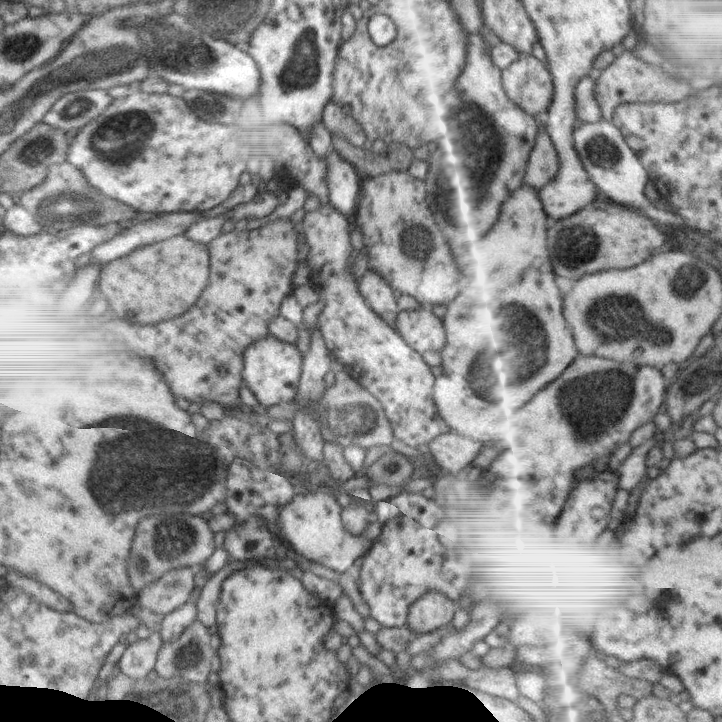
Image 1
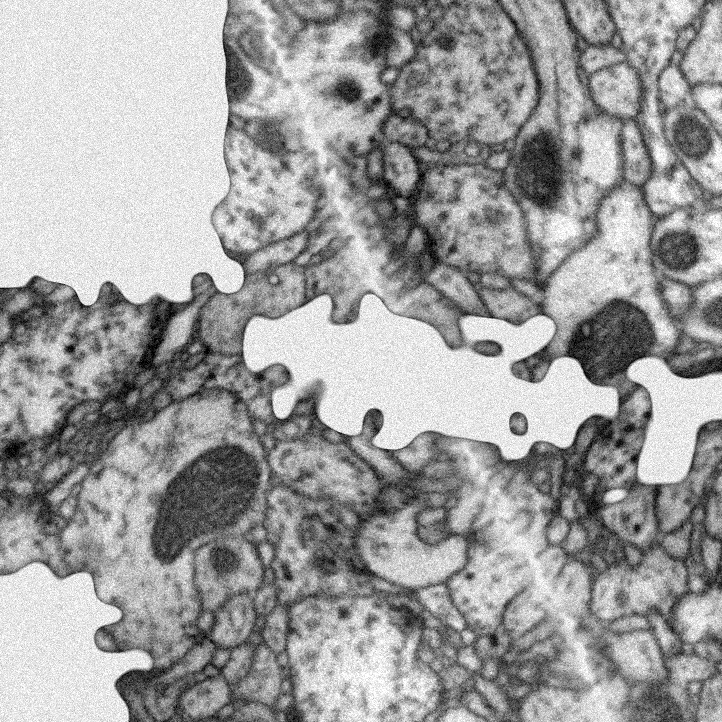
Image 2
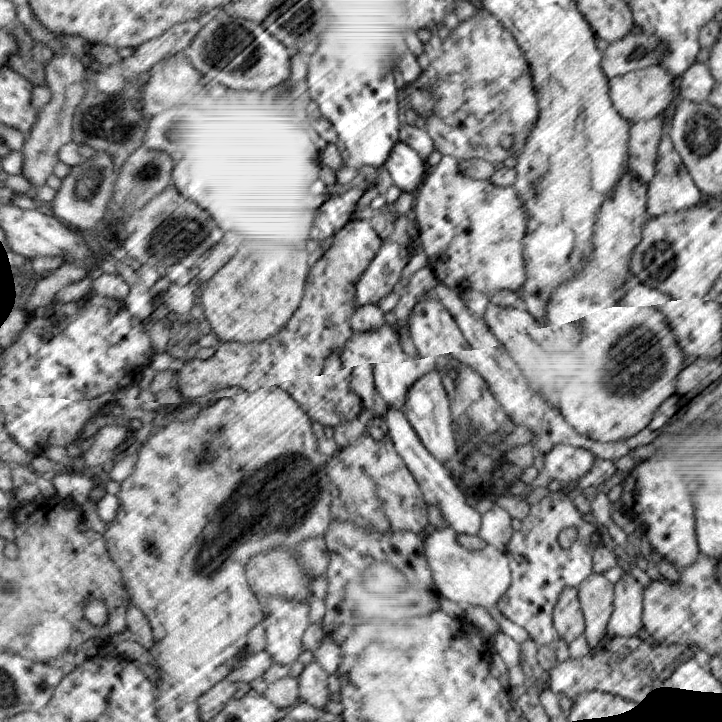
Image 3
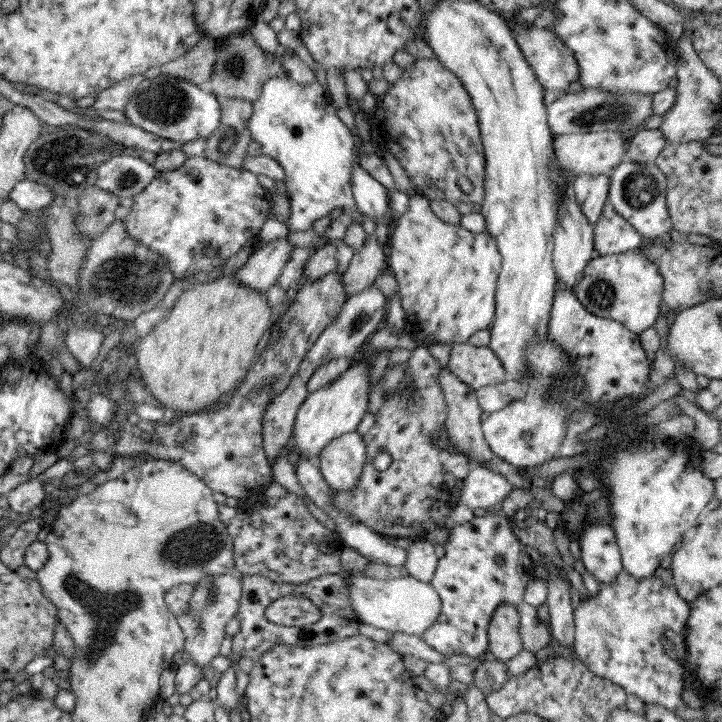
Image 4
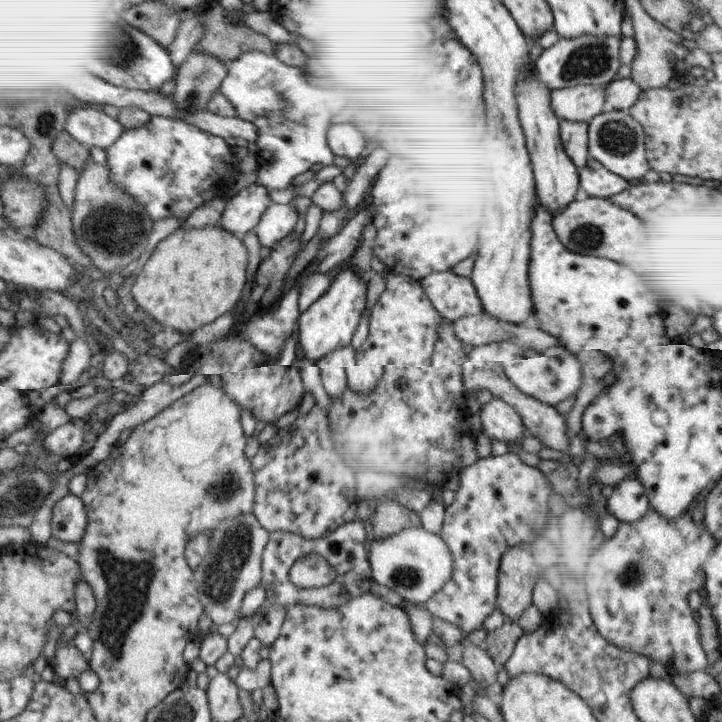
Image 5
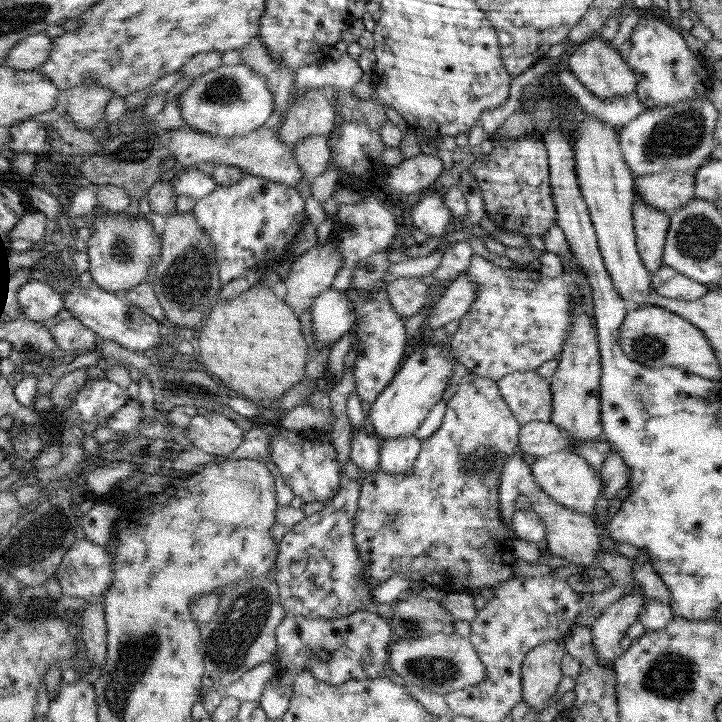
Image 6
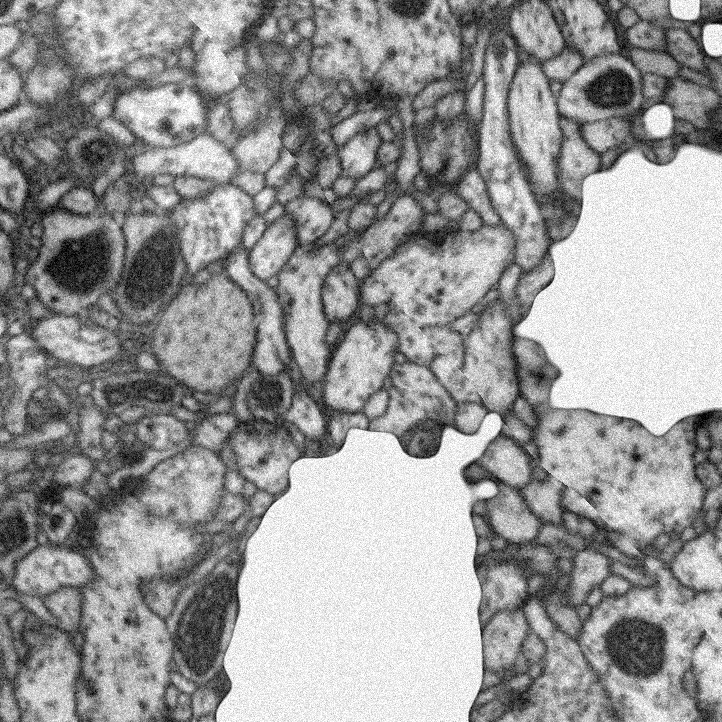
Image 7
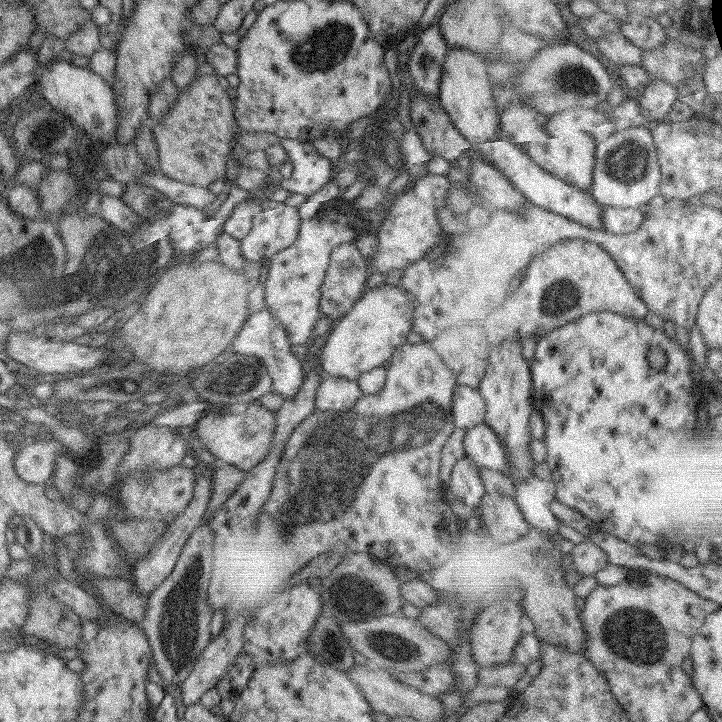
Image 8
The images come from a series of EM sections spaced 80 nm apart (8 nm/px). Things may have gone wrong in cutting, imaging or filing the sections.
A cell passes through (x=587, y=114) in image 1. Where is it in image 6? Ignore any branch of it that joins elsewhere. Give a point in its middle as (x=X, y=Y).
(x=714, y=179)

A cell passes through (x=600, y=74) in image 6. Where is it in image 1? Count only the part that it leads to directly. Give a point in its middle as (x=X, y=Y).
(x=504, y=14)

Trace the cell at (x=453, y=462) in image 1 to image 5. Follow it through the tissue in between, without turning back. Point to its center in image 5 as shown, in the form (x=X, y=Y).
(x=500, y=422)

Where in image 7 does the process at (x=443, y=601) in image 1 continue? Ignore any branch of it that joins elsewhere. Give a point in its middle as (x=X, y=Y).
(x=500, y=645)

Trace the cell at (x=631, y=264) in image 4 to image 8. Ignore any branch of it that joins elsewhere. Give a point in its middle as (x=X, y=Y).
(x=572, y=279)

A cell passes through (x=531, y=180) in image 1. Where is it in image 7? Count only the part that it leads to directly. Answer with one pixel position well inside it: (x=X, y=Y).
(x=578, y=166)

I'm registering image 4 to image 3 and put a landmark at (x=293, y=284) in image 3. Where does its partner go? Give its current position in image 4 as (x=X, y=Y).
(x=250, y=343)

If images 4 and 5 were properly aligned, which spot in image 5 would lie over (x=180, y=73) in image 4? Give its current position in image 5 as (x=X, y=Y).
(x=143, y=24)

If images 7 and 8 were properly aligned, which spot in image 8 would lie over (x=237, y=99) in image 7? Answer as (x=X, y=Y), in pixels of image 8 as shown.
(x=159, y=108)

